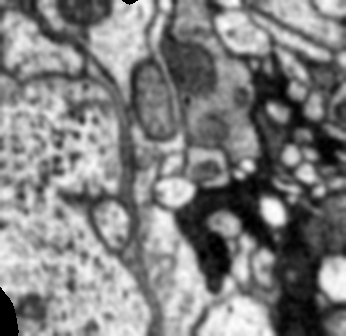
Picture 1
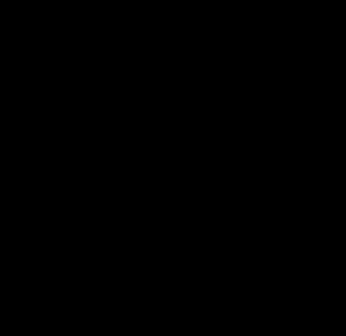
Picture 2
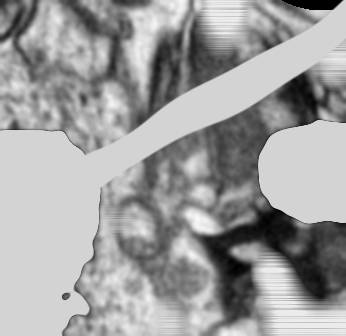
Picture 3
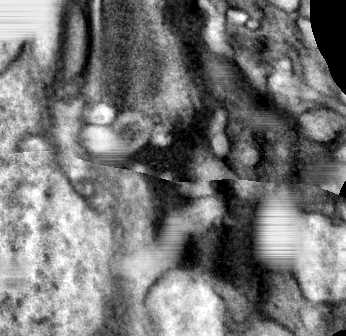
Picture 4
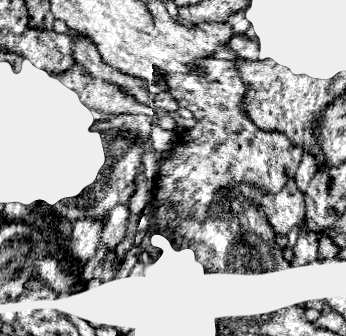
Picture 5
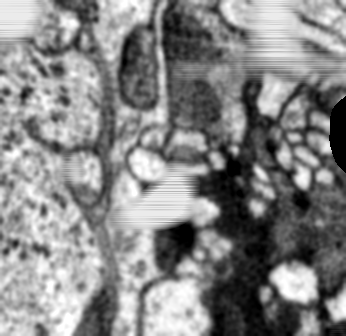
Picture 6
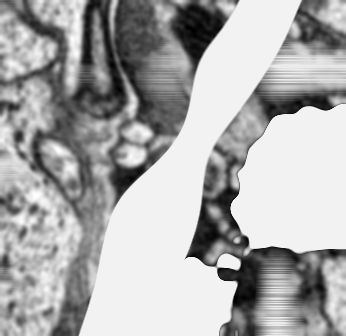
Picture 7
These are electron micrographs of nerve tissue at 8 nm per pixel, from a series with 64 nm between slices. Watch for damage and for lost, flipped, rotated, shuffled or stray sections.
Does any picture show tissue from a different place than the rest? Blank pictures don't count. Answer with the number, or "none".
5

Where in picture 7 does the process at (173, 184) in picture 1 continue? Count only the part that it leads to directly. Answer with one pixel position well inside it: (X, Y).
(133, 158)

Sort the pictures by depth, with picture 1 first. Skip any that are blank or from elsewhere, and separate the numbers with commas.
1, 6, 3, 4, 7

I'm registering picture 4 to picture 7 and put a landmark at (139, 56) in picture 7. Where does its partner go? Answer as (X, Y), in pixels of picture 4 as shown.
(119, 42)

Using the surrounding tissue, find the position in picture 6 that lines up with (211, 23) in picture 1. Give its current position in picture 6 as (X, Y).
(213, 6)

